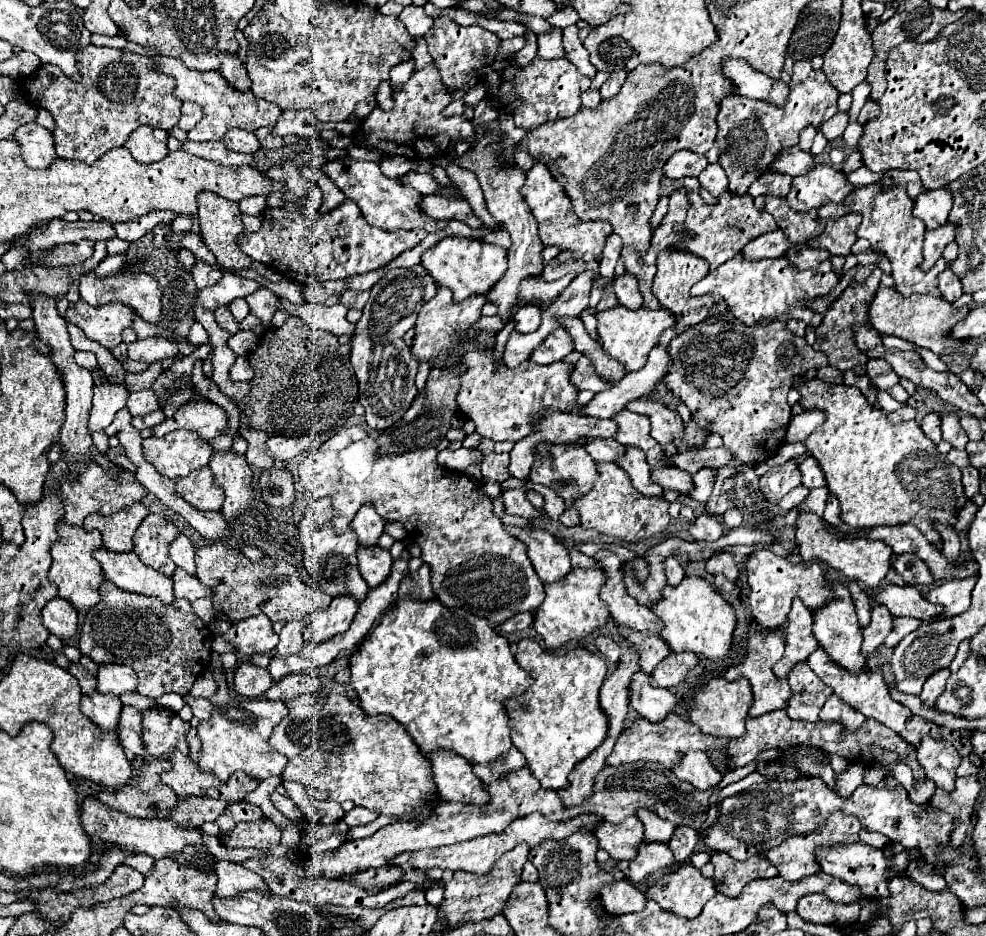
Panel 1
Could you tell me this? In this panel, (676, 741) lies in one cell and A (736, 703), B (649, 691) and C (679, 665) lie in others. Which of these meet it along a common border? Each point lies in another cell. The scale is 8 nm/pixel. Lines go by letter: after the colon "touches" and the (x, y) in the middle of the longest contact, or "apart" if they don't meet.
A: touches (706, 733)
B: touches (659, 720)
C: apart

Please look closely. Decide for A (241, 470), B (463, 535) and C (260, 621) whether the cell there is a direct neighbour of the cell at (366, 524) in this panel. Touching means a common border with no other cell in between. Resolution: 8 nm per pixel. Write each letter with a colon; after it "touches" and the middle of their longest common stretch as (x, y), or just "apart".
A: apart
B: touches (375, 511)
C: apart

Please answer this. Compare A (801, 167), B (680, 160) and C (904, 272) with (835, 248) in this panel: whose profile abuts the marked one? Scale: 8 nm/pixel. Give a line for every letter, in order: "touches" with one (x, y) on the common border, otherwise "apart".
A: apart
B: apart
C: touches (859, 224)

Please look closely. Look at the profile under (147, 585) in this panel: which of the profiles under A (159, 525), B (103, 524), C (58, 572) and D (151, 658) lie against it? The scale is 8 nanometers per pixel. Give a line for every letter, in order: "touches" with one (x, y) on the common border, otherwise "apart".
A: touches (150, 565)
B: touches (116, 552)
C: touches (99, 562)
D: touches (139, 593)

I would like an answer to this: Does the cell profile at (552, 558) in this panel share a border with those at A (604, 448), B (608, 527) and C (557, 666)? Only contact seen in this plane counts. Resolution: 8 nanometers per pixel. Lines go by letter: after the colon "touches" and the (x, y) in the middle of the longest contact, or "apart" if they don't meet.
A: apart
B: apart
C: apart

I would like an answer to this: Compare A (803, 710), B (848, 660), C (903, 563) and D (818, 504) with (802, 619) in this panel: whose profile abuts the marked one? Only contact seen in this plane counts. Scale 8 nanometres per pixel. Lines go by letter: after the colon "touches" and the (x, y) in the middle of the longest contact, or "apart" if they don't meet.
A: touches (793, 667)
B: touches (813, 630)
C: apart
D: apart

